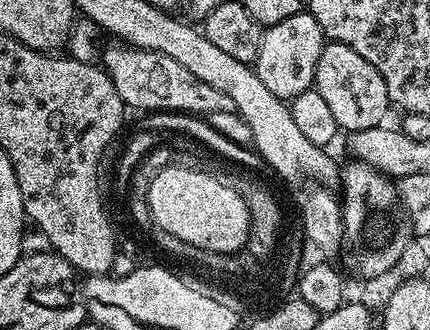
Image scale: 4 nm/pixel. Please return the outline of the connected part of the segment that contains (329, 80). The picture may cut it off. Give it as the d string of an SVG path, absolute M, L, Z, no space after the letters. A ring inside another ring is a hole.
M334 41L324 42L321 61L317 61L313 88L326 100L337 127L344 132L373 129L386 120L383 118L387 115L389 100L385 81L381 73L373 69L373 65L369 65L369 61L365 61L365 57L361 57L361 53L357 53L357 49L349 45Z

